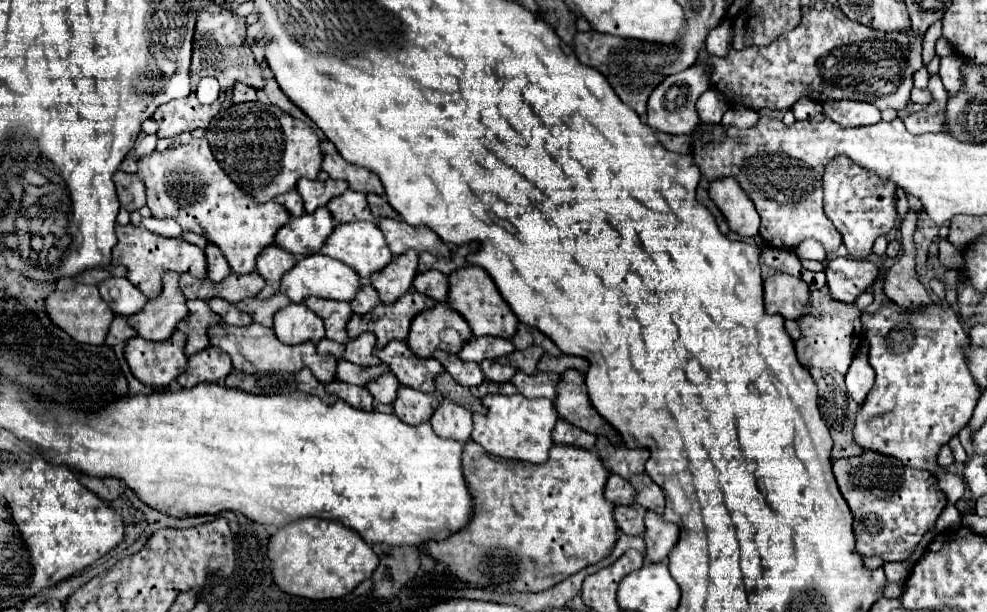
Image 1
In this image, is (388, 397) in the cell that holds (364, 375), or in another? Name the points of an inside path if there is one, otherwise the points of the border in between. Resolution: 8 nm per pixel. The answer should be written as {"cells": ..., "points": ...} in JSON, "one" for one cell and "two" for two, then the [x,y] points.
{"cells":"two","points":[[365,387],[369,380],[374,380],[375,378],[377,378],[377,376],[383,375],[385,372],[389,371]]}

